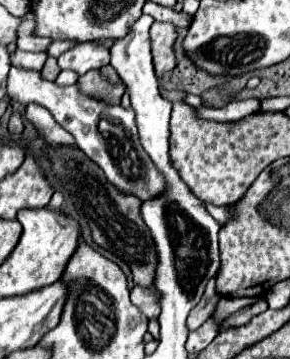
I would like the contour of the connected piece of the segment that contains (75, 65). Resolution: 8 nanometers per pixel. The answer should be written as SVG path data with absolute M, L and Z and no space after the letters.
M79 43L75 47L71 47L69 51L65 51L59 59L57 59L61 69L73 69L79 75L83 75L89 69L101 69L105 65L109 65L109 51L101 45L101 43Z

